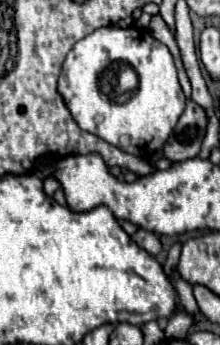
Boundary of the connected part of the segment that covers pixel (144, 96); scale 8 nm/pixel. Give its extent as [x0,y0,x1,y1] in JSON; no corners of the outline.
[58,26,186,158]

